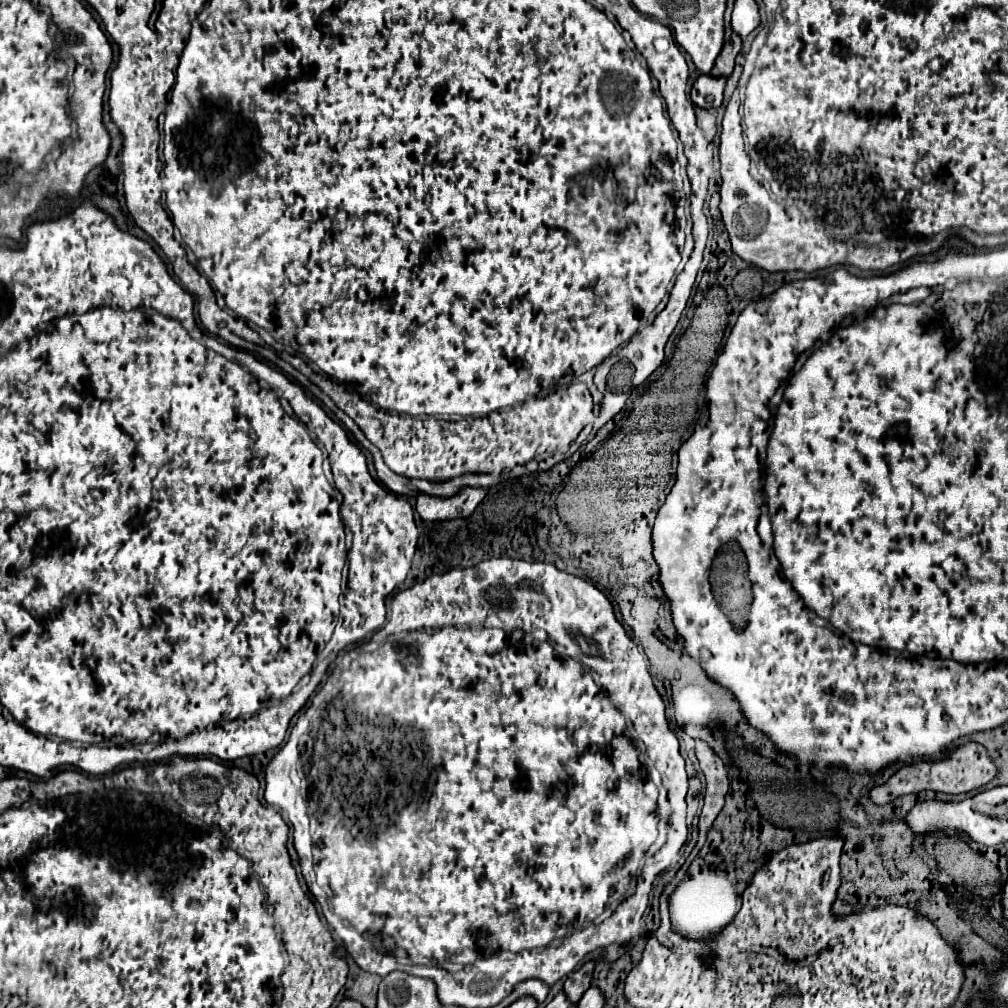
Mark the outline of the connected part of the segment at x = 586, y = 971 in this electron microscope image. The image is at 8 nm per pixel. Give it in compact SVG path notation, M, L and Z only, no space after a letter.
M586 962L582 964L576 972L570 974L570 978L566 978L564 982L564 992L572 1002L578 1002L582 998L582 994L590 988L592 984L592 974L594 974L594 962Z

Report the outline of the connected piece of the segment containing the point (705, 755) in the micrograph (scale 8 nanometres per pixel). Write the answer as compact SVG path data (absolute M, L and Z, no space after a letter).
M696 740L696 758L700 760L700 768L708 784L704 796L704 808L700 814L700 834L704 836L712 826L714 818L718 816L720 808L724 806L724 796L730 784L728 784L728 774L722 758L704 740Z

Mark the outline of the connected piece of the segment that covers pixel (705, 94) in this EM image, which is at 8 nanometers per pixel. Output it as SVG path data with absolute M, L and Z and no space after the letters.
M702 74L694 82L690 98L700 108L706 108L706 110L720 108L724 84L726 84L726 78L716 78L716 76L710 76L710 74Z

